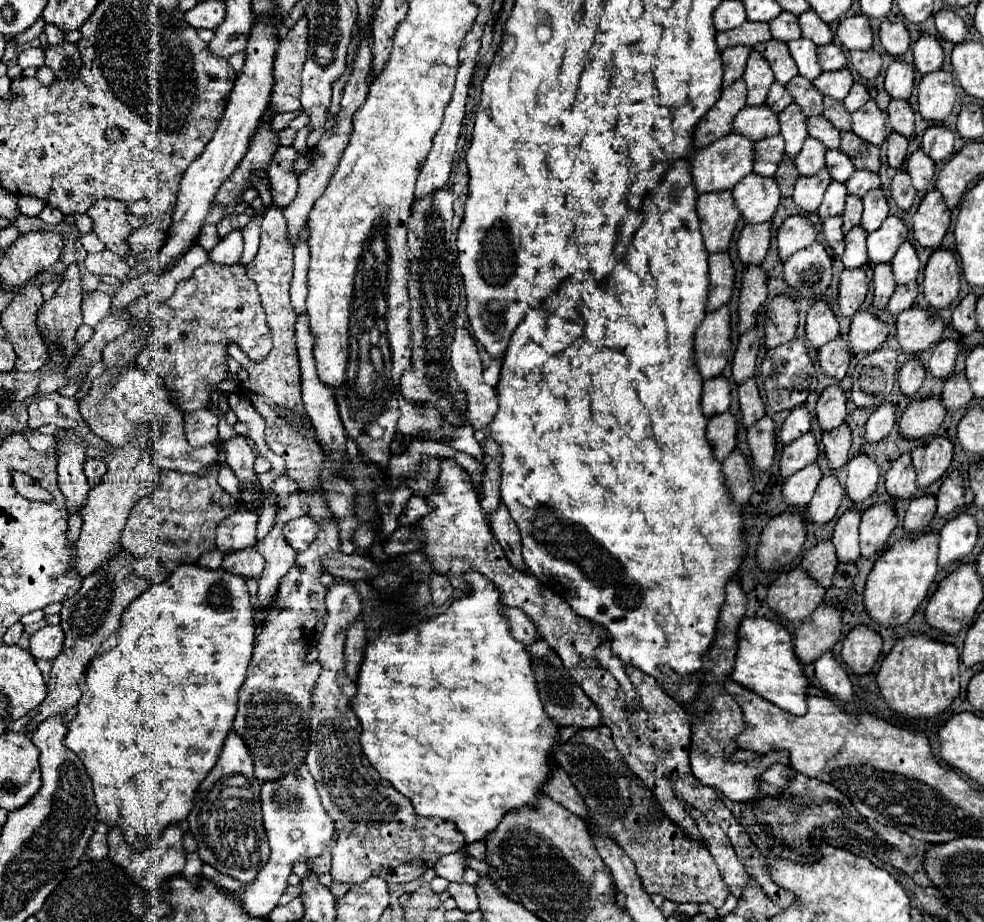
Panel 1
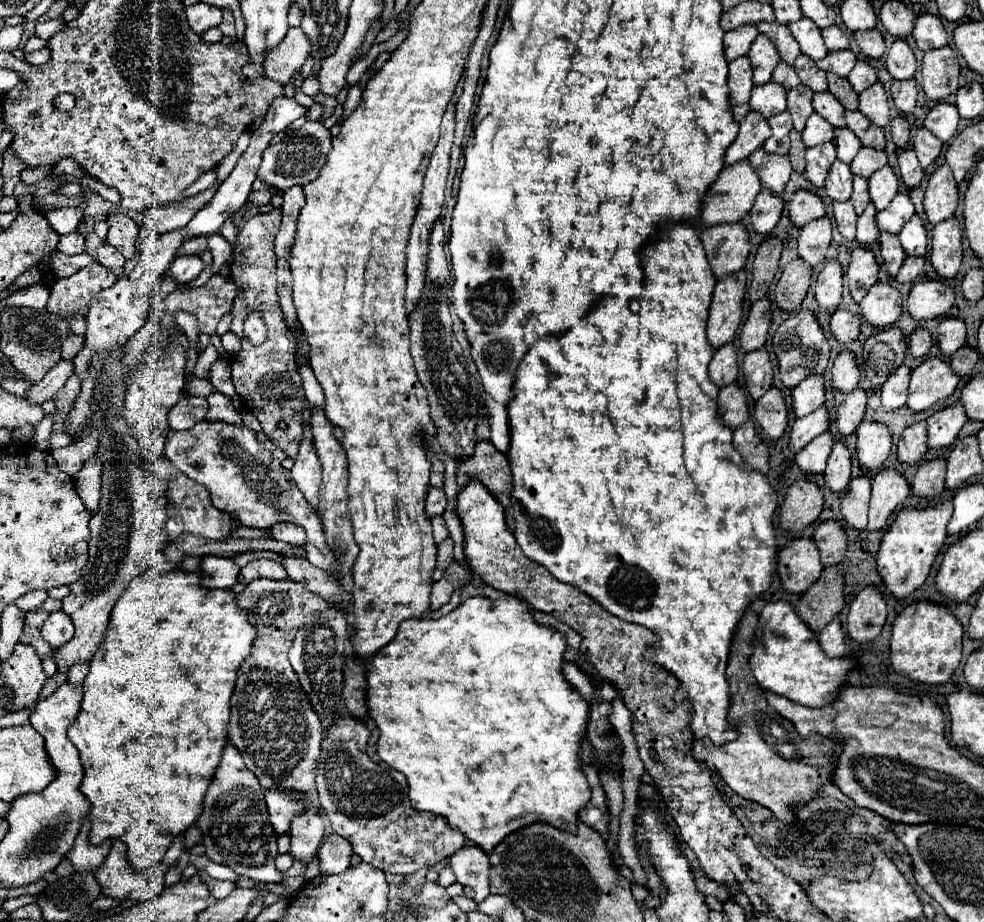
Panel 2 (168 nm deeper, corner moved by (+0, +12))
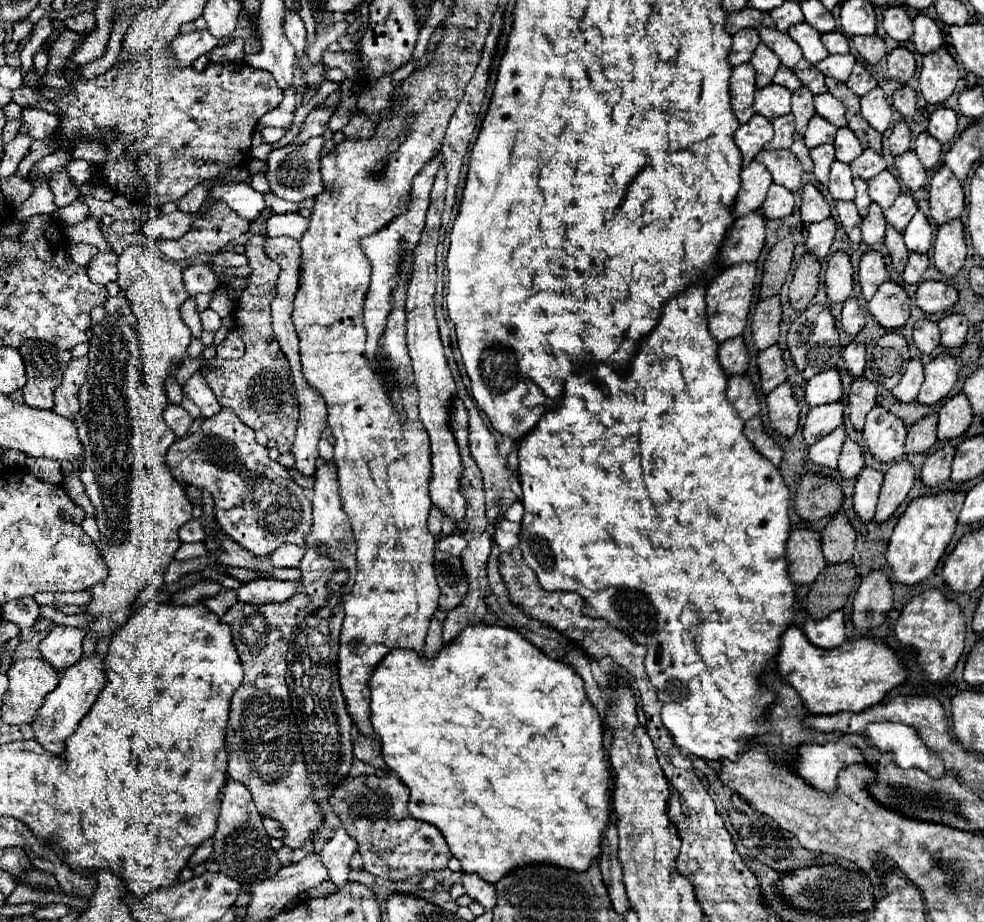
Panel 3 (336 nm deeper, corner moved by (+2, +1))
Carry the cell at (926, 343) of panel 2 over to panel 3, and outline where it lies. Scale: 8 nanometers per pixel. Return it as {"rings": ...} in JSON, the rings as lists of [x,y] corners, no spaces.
{"rings":[[[922,318],[914,324],[914,344],[920,350],[920,354],[930,356],[934,352],[934,348],[940,344],[940,330],[936,326],[936,322]]]}

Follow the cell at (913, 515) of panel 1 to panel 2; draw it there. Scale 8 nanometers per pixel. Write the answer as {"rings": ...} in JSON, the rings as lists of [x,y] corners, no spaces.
{"rings":[[[944,457],[922,461],[916,471],[916,477],[912,481],[912,493],[922,499],[940,495],[944,491],[944,475],[946,475],[946,459]]]}

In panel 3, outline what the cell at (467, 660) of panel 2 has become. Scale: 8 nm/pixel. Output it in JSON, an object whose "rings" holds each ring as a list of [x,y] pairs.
{"rings":[[[480,622],[480,624],[470,624],[466,628],[460,630],[460,634],[450,642],[450,644],[444,644],[442,650],[434,656],[434,658],[424,658],[420,656],[416,650],[408,650],[408,648],[394,648],[390,650],[384,660],[378,664],[378,668],[374,670],[372,678],[370,678],[370,690],[372,690],[372,726],[374,726],[374,732],[380,736],[380,742],[382,742],[382,756],[384,756],[384,762],[386,766],[410,788],[410,802],[408,802],[408,812],[412,818],[416,820],[424,820],[432,826],[436,826],[448,846],[450,846],[450,852],[454,854],[454,858],[458,858],[462,862],[462,872],[476,872],[480,874],[480,878],[484,878],[486,882],[494,884],[498,882],[504,874],[508,874],[508,870],[514,870],[516,866],[524,866],[524,862],[556,862],[556,866],[572,866],[574,870],[586,870],[590,866],[590,862],[594,858],[600,856],[600,840],[602,840],[602,830],[606,828],[608,824],[608,814],[610,814],[610,800],[608,800],[608,790],[612,786],[612,768],[610,768],[610,762],[608,762],[608,756],[604,752],[604,746],[602,746],[602,722],[600,722],[600,716],[596,712],[596,708],[590,704],[590,700],[586,698],[586,692],[584,692],[584,680],[574,672],[574,668],[562,660],[554,660],[550,656],[546,656],[542,650],[538,650],[532,642],[528,642],[526,638],[522,638],[514,628],[504,628],[504,626],[494,626],[494,624],[486,624],[486,622]]]}

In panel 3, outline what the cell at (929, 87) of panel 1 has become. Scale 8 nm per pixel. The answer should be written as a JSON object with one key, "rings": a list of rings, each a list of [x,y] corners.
{"rings":[[[946,48],[924,56],[918,80],[928,104],[940,106],[952,96],[958,80],[958,66],[954,58],[946,52]]]}

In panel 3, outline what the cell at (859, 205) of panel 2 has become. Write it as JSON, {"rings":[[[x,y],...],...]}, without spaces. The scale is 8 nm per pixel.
{"rings":[[[860,178],[854,180],[854,186],[856,186],[856,198],[854,198],[854,204],[856,204],[860,216],[864,218],[864,216],[868,214],[868,206],[872,204],[872,200],[870,200],[870,196],[868,196],[868,186],[866,186],[866,182],[860,180]]]}

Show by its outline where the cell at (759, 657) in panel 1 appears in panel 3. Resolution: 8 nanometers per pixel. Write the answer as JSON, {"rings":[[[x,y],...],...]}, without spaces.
{"rings":[[[792,624],[780,636],[780,652],[776,658],[778,674],[798,692],[810,714],[862,712],[864,708],[878,704],[888,690],[906,680],[906,670],[898,662],[894,650],[882,640],[866,636],[844,642],[840,648],[828,652],[808,642],[804,630]]]}

